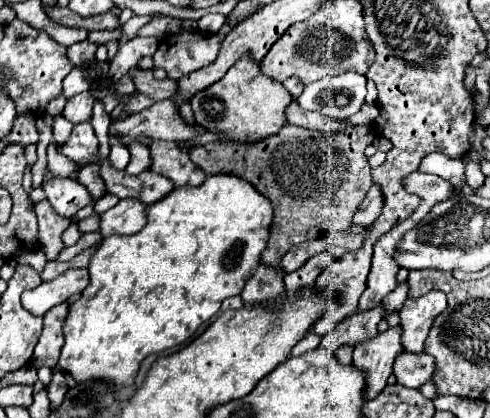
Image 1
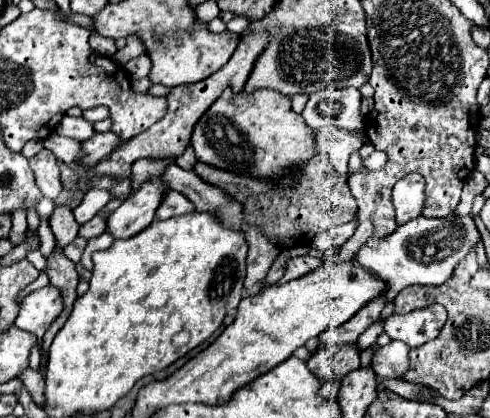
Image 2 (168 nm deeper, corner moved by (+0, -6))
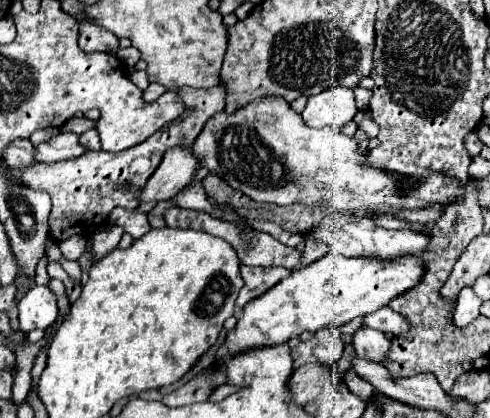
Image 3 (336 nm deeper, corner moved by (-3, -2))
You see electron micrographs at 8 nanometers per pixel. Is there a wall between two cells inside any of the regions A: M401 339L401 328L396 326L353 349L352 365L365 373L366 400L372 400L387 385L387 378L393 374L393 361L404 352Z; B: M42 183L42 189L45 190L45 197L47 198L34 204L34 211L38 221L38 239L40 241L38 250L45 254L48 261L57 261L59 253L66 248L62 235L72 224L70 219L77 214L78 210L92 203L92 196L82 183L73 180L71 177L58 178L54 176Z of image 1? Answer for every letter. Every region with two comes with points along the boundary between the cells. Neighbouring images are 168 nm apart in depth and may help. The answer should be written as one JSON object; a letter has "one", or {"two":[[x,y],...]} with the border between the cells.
{"A":"one","B":{"two":[[46,199],[59,215],[69,219]]}}

